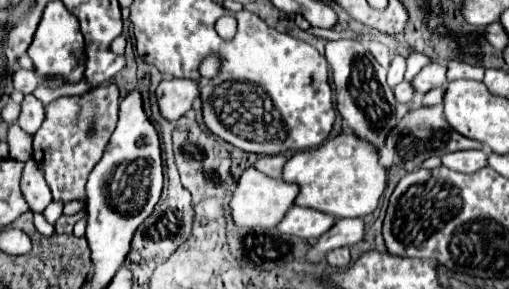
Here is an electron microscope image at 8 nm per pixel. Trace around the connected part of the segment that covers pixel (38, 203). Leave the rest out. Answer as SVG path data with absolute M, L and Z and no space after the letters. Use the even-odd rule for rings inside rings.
M30 159L25 163L20 187L22 187L22 195L24 195L26 203L30 205L32 213L42 213L46 209L46 205L52 201L50 189L44 181L41 165L34 159Z

